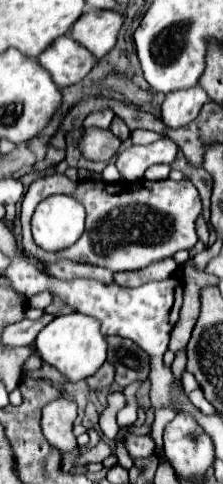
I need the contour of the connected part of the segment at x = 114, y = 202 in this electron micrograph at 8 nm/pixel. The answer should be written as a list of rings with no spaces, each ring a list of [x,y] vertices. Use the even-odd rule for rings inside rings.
[[[53,174],[37,178],[27,194],[23,196],[21,206],[21,224],[23,224],[23,250],[31,252],[43,262],[55,262],[69,258],[75,262],[87,262],[95,266],[105,266],[113,272],[141,270],[151,262],[165,260],[179,250],[191,250],[197,244],[195,220],[201,214],[201,198],[197,188],[189,178],[175,182],[171,178],[159,182],[103,182],[103,180],[69,180],[65,174]],[[53,194],[71,194],[87,208],[87,228],[83,236],[65,250],[47,252],[39,248],[31,238],[31,216],[35,206]]]

